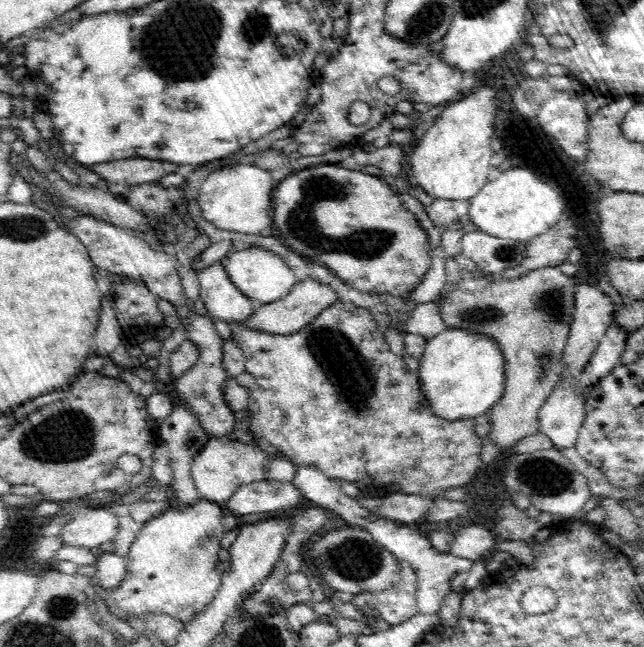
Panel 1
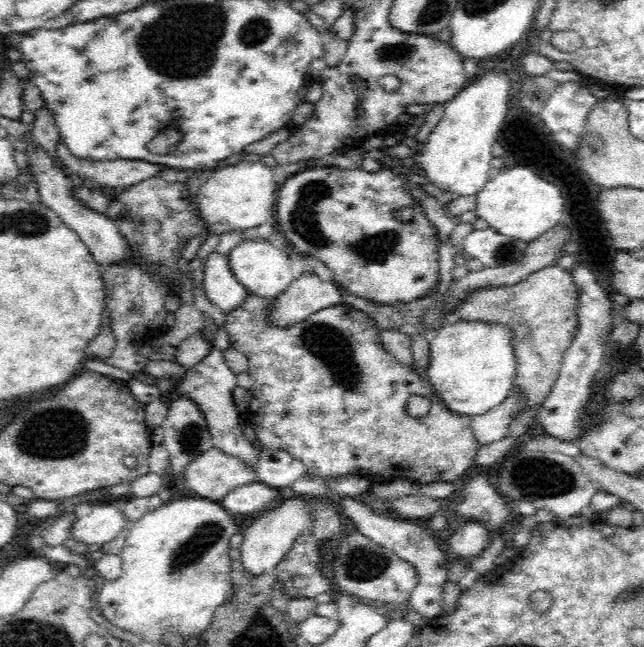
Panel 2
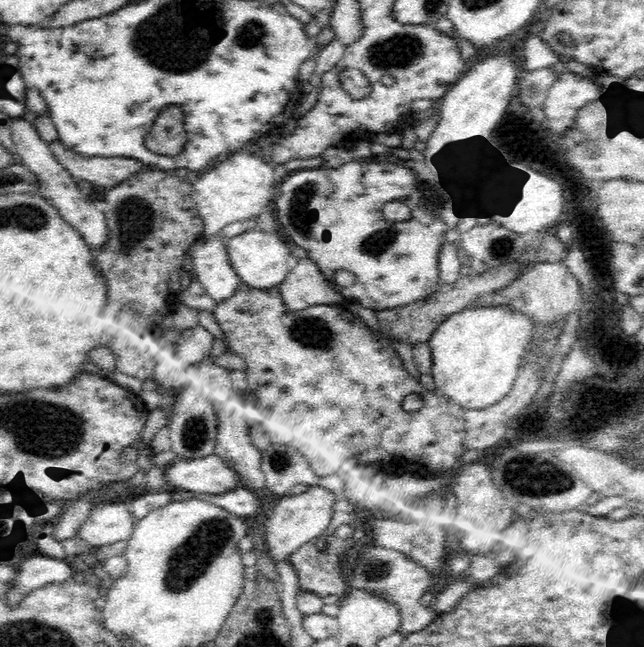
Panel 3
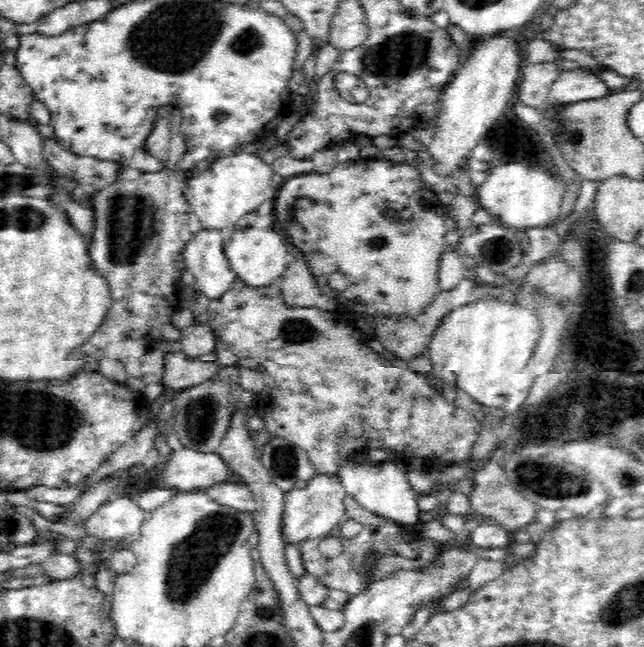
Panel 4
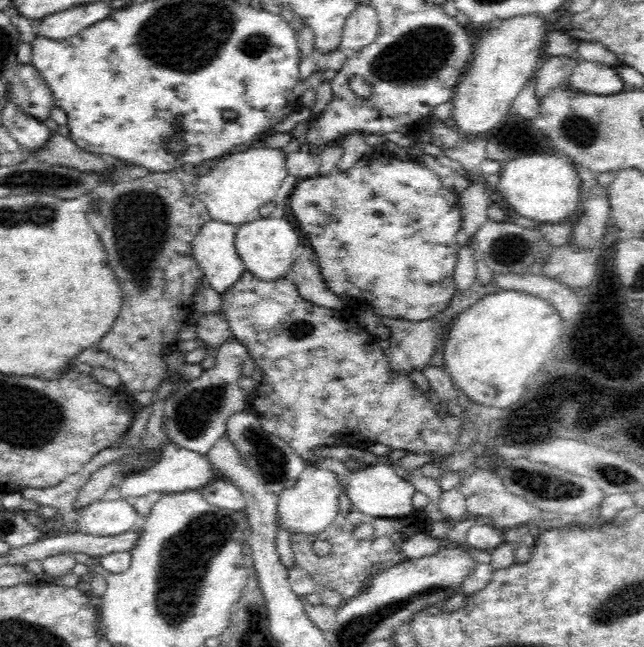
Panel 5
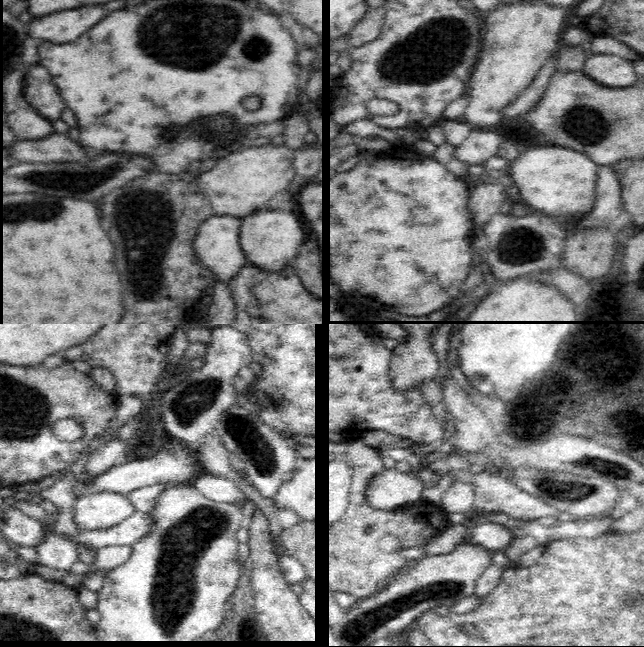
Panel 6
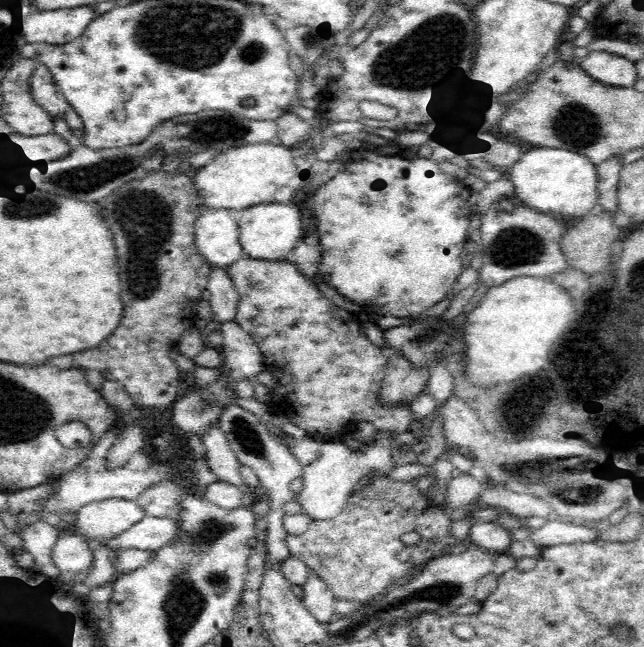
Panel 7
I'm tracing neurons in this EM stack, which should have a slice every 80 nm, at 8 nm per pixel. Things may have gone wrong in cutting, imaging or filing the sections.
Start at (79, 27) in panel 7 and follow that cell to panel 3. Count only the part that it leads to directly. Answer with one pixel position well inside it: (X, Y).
(103, 3)

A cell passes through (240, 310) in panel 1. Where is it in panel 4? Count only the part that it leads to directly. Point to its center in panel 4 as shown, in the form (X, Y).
(205, 258)

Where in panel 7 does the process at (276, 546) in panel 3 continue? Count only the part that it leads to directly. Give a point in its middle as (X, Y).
(330, 481)

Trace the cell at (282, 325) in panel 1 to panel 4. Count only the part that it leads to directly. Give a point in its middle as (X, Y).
(299, 290)

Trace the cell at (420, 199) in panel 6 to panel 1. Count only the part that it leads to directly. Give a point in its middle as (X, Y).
(354, 223)

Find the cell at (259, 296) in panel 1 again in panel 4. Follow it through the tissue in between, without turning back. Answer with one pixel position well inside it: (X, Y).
(258, 256)

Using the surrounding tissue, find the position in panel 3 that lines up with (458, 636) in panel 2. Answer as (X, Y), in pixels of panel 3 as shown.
(463, 638)

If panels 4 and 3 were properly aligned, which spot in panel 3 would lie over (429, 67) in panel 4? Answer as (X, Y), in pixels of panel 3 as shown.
(434, 64)

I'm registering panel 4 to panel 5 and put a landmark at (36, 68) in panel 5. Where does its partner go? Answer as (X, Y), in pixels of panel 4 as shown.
(26, 69)

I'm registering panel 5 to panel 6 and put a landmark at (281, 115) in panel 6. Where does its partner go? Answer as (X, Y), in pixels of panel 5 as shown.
(278, 115)

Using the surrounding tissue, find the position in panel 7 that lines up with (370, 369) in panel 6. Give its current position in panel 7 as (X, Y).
(364, 370)

